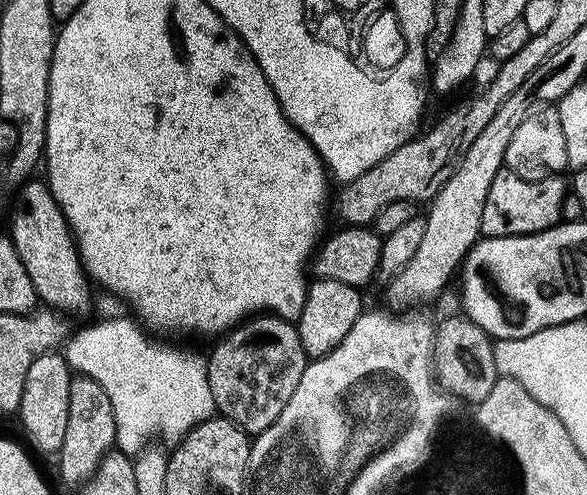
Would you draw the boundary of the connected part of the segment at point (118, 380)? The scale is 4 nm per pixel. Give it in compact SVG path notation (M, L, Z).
M133 318L101 320L78 332L76 329L63 345L64 358L72 371L103 386L107 398L111 398L116 447L130 458L150 447L152 436L180 441L195 426L213 419L217 412L215 398L211 398L211 382L207 382L206 357L160 344L148 334Z

